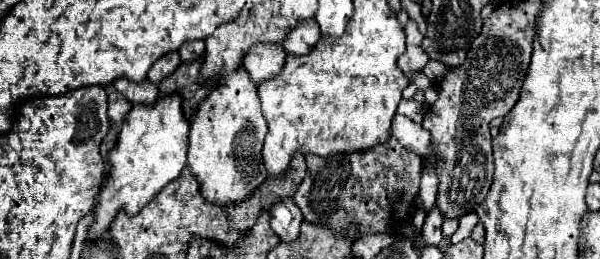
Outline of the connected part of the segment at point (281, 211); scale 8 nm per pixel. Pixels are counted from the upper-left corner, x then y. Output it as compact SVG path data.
M291 199L275 203L269 213L271 213L271 229L283 243L291 243L295 241L295 237L299 237L303 215L299 213L297 205Z

